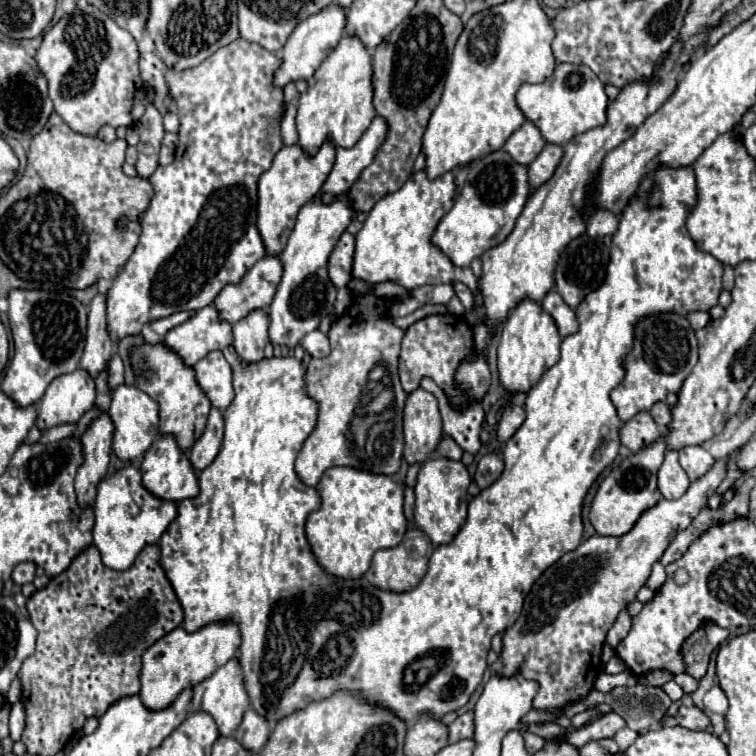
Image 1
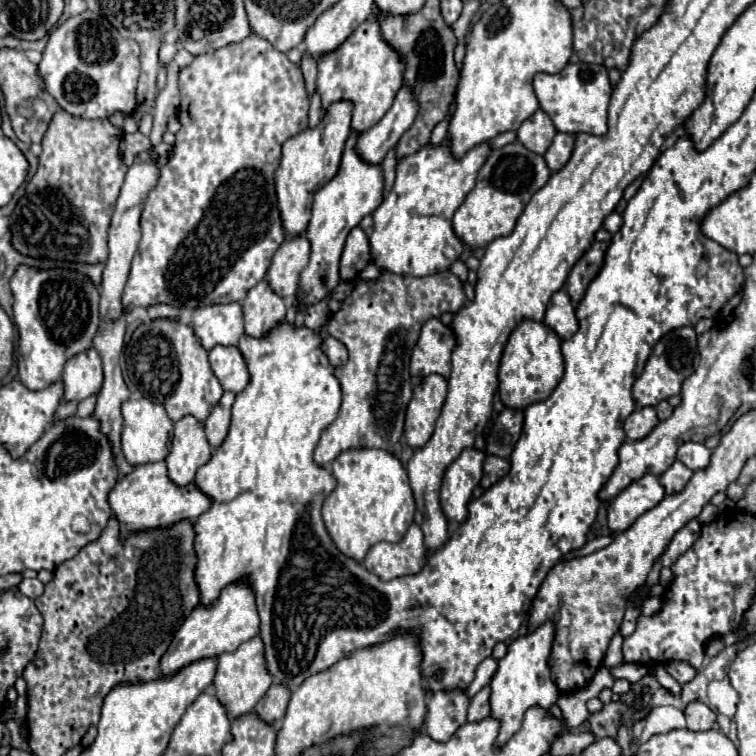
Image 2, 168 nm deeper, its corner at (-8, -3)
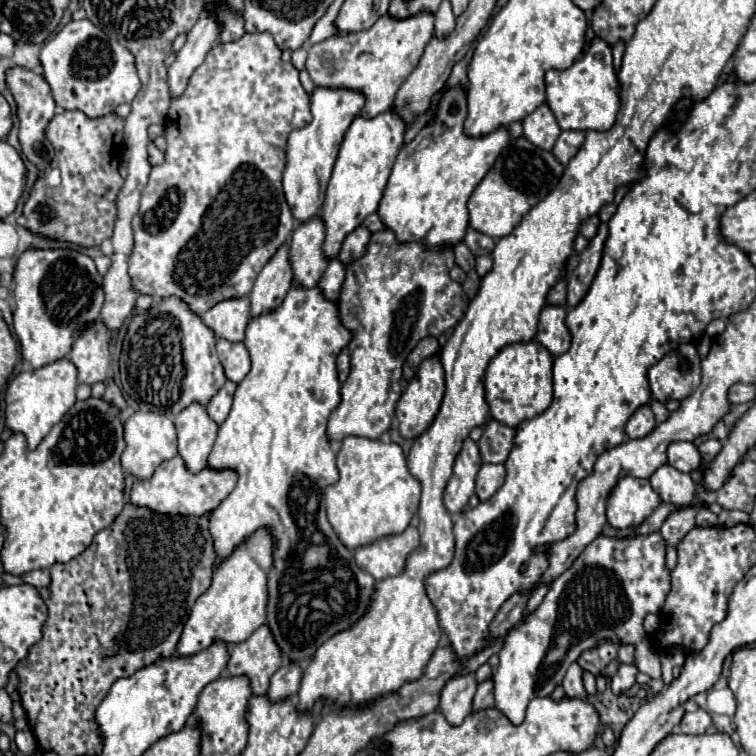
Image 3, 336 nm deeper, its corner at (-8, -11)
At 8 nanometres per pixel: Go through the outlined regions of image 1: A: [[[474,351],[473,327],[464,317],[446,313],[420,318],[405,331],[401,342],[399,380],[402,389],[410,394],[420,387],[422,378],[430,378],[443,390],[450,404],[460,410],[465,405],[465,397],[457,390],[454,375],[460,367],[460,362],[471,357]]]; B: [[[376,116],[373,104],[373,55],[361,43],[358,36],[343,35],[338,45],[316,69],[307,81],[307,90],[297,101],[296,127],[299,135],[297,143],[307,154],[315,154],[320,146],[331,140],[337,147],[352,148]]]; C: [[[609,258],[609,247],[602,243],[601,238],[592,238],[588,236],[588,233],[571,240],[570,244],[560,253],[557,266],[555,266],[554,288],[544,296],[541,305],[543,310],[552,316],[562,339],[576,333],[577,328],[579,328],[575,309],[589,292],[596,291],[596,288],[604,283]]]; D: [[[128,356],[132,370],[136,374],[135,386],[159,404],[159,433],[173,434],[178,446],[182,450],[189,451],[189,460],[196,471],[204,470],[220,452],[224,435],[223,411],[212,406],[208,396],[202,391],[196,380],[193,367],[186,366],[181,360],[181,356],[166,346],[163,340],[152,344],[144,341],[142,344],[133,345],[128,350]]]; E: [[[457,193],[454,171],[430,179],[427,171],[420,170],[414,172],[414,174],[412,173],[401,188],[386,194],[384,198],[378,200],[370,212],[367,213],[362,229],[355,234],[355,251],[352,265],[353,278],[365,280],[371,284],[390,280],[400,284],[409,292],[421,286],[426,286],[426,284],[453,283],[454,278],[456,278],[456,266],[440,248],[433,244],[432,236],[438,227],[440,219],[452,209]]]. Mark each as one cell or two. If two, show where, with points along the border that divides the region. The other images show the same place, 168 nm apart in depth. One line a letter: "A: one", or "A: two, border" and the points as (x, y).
A: one
B: one
C: two, border (554, 287), (560, 297), (574, 309)
D: two, border (213, 407), (208, 412), (203, 430), (189, 450)
E: one

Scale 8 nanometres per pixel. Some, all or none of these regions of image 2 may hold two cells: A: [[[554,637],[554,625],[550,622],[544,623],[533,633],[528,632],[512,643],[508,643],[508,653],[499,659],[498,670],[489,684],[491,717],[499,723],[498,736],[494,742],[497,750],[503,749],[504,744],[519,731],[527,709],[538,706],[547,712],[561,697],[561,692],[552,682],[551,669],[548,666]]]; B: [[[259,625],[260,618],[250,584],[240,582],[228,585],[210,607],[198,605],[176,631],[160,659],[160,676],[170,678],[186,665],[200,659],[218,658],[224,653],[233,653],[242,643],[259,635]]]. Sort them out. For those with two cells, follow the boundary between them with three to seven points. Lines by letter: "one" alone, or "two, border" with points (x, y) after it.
A: one
B: one

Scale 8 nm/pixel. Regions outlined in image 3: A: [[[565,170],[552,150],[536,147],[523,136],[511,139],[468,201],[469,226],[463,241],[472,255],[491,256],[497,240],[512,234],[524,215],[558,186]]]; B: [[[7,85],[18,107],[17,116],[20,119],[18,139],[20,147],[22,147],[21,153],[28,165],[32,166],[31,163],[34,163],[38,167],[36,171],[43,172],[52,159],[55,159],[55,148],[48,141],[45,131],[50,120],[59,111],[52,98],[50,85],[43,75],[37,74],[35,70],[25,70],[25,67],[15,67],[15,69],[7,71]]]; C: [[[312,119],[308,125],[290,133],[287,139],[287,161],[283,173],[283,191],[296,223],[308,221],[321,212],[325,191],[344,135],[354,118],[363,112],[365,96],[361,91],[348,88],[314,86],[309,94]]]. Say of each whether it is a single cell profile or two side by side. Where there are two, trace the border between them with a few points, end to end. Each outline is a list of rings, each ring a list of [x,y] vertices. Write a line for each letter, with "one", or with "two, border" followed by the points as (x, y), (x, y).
A: two, border (469, 226), (483, 232), (496, 240)
B: one
C: one

